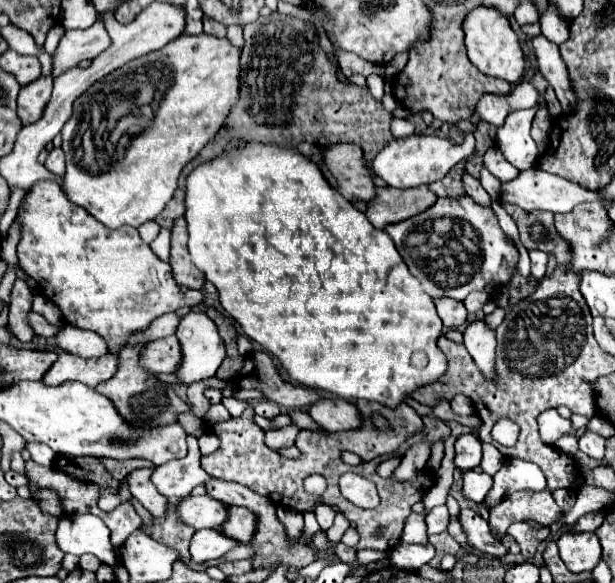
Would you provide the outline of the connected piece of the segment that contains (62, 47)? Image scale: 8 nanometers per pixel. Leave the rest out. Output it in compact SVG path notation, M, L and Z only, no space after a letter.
M97 20L91 28L87 30L65 30L55 54L53 54L53 76L59 76L63 74L63 70L71 70L75 66L79 66L81 60L93 60L97 54L101 54L107 46L111 44L109 40L109 34L105 30L103 20Z

